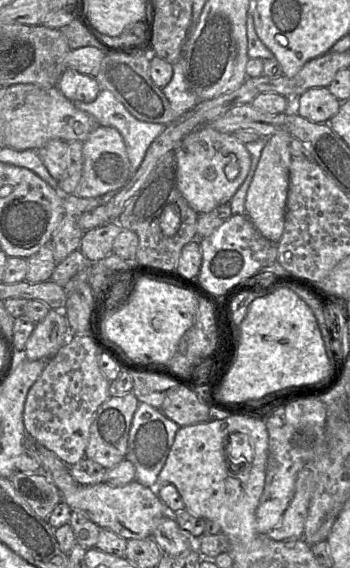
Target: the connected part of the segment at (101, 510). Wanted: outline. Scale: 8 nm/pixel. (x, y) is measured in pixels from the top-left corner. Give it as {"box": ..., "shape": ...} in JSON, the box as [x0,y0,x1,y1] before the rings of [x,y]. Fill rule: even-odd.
{"box":[62,481,169,540],"shape":[[[138,481],[124,486],[112,486],[107,483],[79,485],[70,494],[62,494],[64,501],[72,511],[79,512],[99,526],[108,529],[125,540],[152,538],[152,533],[159,521],[169,514],[157,491]]]}

